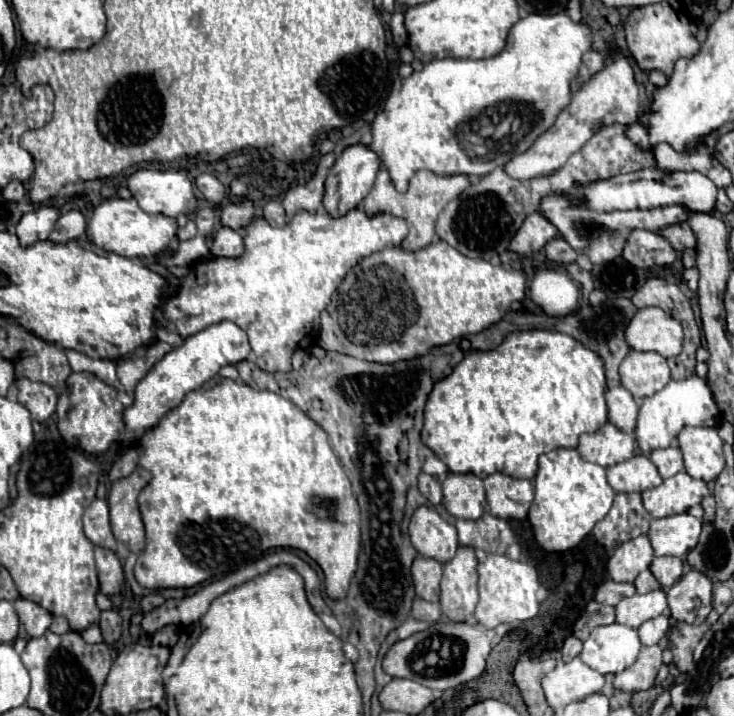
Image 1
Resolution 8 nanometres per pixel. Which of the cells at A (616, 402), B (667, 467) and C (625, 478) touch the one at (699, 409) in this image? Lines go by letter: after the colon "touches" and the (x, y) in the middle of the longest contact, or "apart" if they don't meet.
A: touches (636, 419)
B: touches (662, 447)
C: touches (638, 443)

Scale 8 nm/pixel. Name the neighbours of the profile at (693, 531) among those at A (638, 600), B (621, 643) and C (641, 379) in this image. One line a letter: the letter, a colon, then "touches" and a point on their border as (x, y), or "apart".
A: apart
B: apart
C: apart

